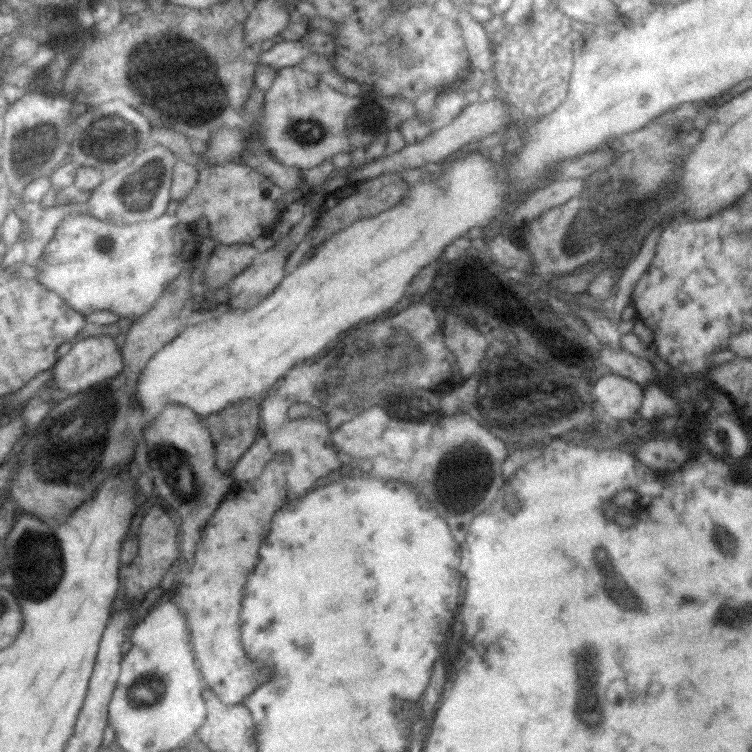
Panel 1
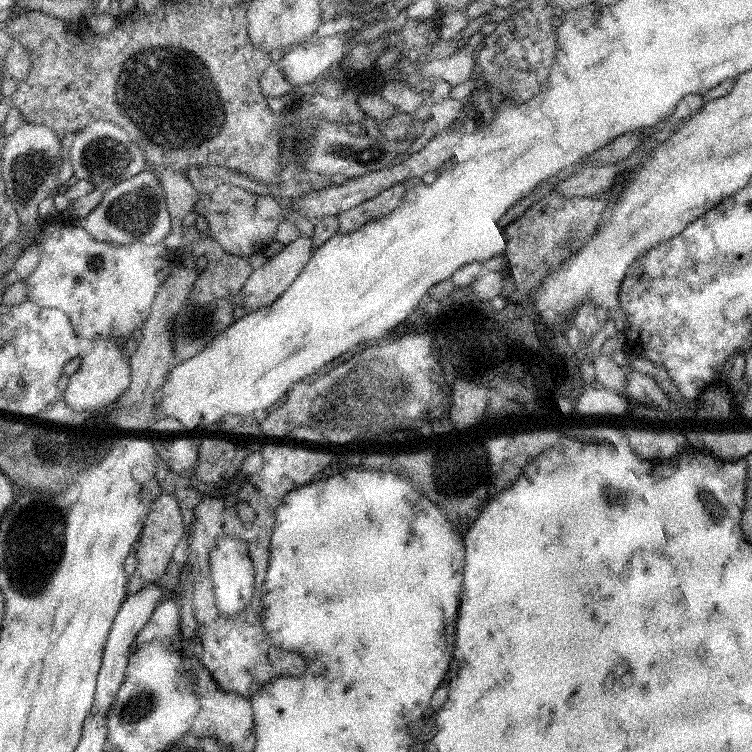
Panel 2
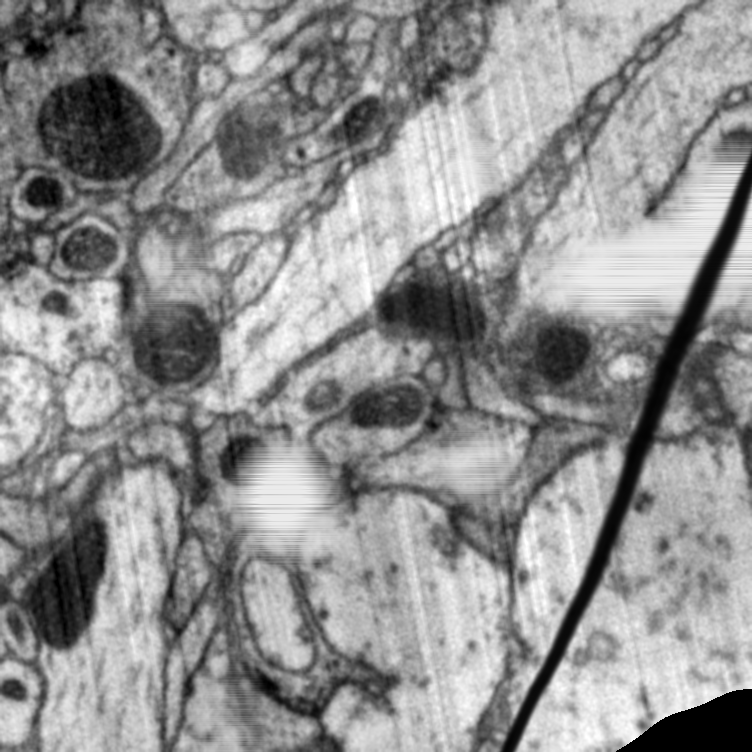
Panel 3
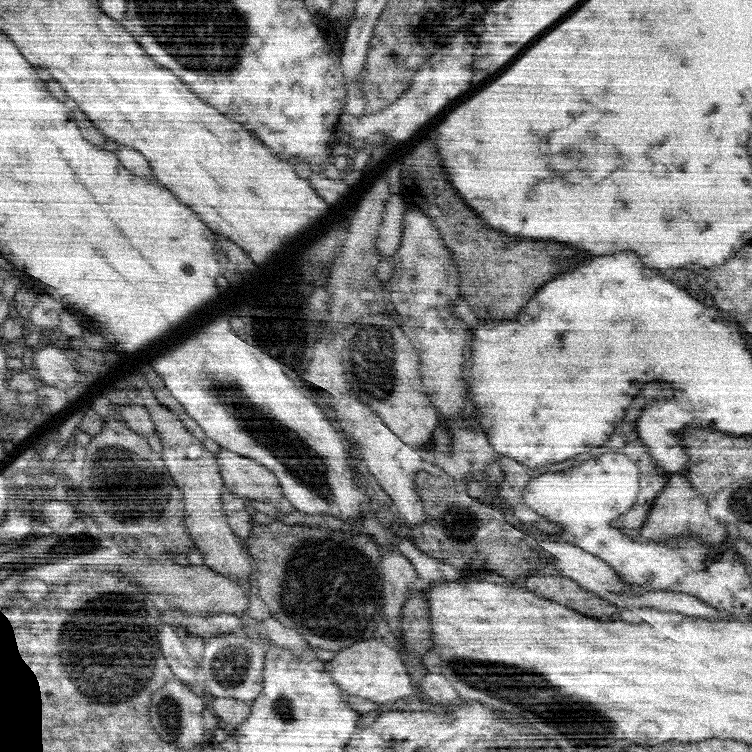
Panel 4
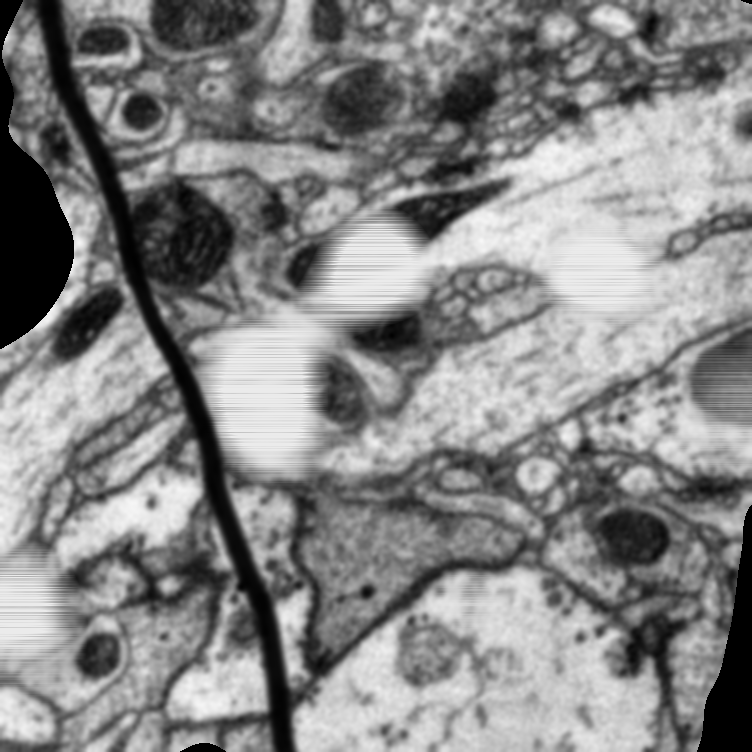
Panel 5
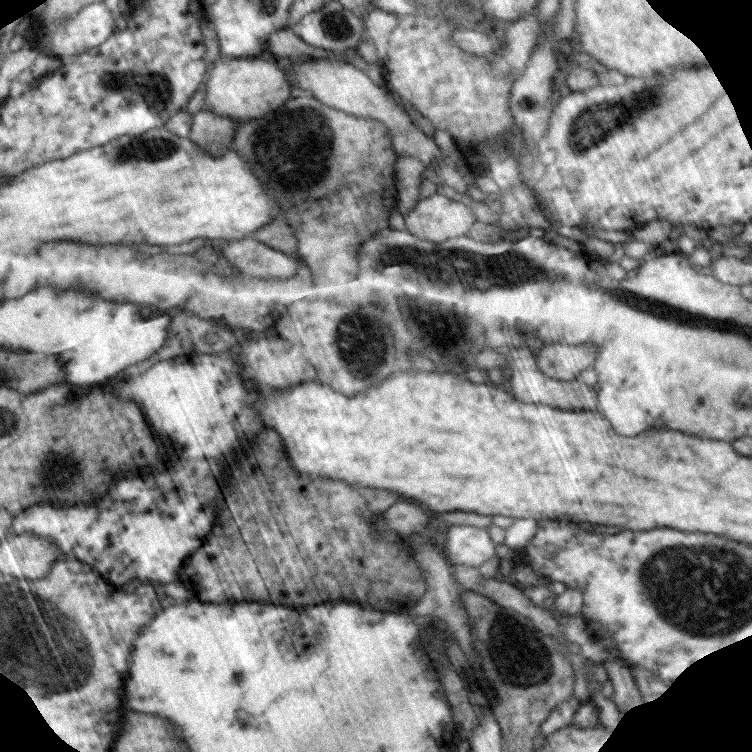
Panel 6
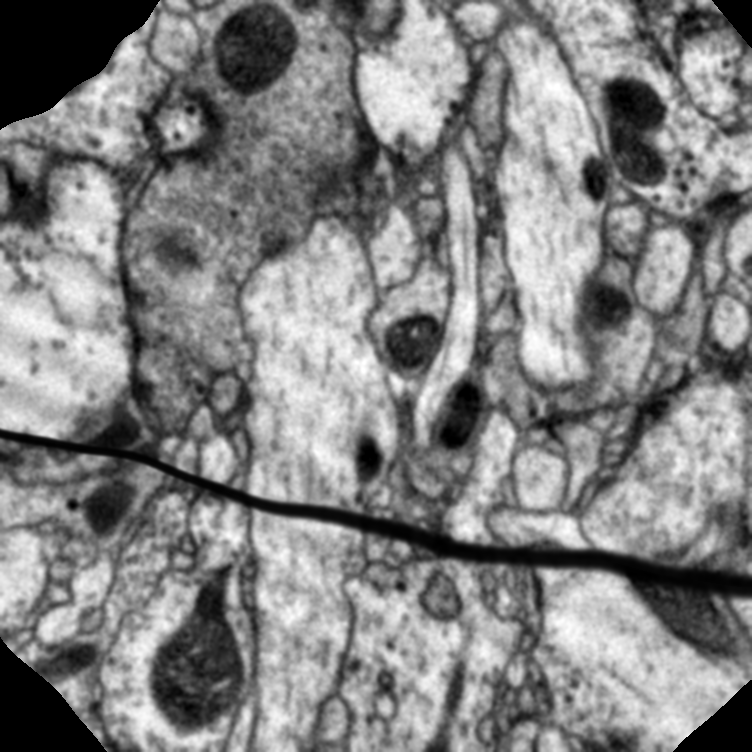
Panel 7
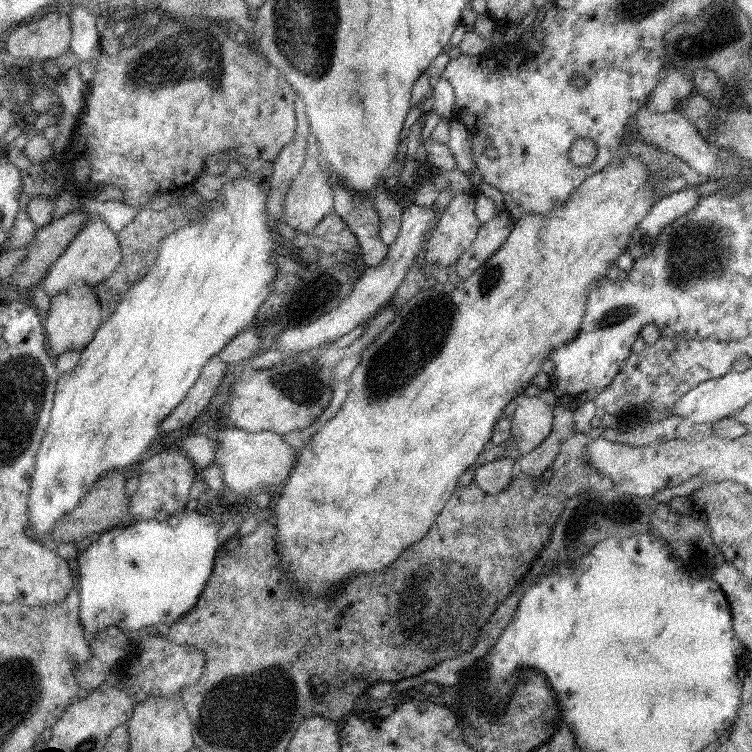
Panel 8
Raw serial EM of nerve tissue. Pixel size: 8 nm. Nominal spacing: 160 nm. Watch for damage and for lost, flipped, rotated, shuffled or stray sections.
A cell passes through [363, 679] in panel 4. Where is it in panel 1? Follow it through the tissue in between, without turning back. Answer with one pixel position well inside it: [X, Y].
[97, 359]

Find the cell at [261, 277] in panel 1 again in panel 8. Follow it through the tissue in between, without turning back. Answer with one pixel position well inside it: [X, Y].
[310, 200]

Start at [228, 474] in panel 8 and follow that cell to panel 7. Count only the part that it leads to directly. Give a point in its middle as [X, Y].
[392, 251]

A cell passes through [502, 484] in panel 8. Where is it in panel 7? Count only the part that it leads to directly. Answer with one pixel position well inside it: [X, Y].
[226, 390]

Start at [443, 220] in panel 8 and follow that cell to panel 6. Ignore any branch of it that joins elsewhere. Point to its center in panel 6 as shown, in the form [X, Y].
[558, 363]

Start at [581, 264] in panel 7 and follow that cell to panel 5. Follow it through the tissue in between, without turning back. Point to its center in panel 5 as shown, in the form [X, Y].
[109, 351]

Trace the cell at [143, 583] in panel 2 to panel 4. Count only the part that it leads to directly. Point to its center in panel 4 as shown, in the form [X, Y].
[563, 589]

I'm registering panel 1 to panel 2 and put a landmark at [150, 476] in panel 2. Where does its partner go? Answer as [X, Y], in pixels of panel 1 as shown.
[143, 482]

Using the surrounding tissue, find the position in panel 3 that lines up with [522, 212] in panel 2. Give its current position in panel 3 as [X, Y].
[504, 191]

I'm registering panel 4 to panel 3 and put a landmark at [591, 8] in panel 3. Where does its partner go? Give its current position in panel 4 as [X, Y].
[18, 145]

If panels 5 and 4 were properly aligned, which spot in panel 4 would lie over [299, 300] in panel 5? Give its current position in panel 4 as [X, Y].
[333, 460]

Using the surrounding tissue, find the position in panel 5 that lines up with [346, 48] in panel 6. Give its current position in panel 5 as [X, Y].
[151, 120]

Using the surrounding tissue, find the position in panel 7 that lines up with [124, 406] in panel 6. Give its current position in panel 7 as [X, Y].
[323, 113]

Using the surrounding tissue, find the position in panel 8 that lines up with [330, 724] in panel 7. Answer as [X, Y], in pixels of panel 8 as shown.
[649, 130]

